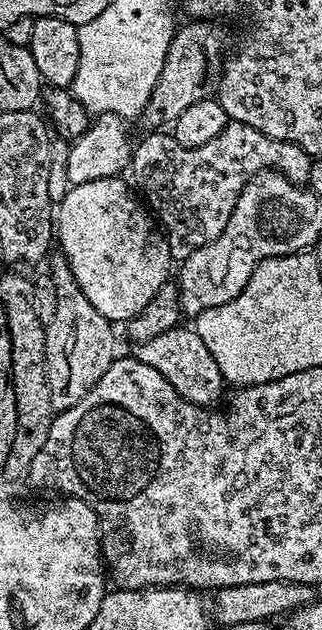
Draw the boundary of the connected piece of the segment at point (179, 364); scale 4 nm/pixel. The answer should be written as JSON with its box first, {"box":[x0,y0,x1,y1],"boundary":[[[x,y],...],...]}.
{"box":[136,324,224,407],"boundary":[[[179,324],[160,332],[160,336],[152,336],[152,340],[137,343],[136,357],[148,364],[148,368],[156,368],[156,372],[160,372],[160,376],[164,376],[164,380],[168,380],[184,400],[201,407],[214,399],[224,379],[216,360],[212,360],[212,352],[204,348],[204,340],[200,340],[197,329],[185,330],[184,326]]]}

